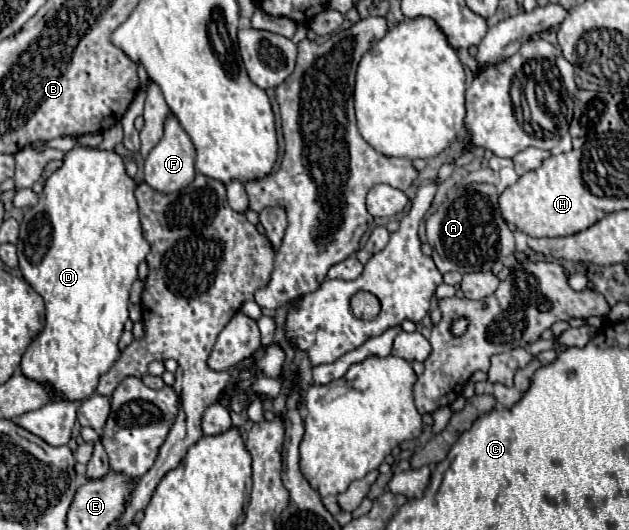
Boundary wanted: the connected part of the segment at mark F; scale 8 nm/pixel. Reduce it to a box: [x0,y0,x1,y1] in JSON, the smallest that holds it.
[144,117,194,193]

